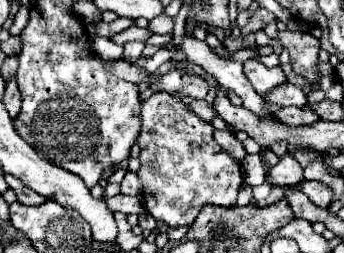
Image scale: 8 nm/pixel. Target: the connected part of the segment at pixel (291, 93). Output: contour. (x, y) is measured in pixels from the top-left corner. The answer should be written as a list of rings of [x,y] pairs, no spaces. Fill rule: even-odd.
[[[293,83],[281,85],[273,93],[269,93],[265,99],[271,101],[271,103],[275,103],[275,105],[279,105],[279,107],[287,107],[287,105],[303,107],[303,105],[307,105],[307,95],[299,87],[295,87]]]

